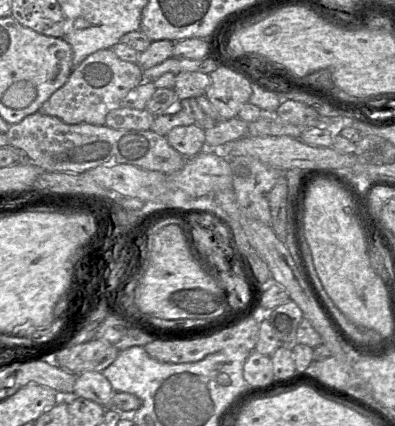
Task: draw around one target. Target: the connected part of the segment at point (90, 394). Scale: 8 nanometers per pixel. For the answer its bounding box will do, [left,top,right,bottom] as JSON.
[73,371,115,409]

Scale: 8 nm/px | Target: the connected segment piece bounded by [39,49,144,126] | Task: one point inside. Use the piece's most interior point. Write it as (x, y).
(95, 87)

